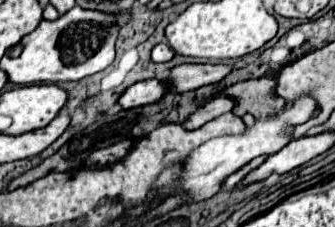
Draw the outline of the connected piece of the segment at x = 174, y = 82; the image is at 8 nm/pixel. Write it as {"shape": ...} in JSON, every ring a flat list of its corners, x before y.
{"shape":[[205,63,205,65,179,65,173,67,169,77,163,81,171,91,191,91,209,83,219,83,233,71,233,65,225,63]]}

